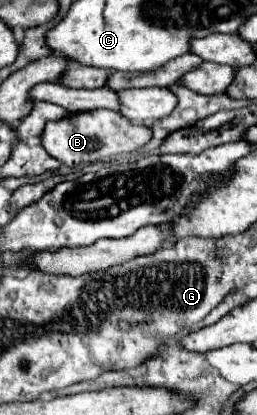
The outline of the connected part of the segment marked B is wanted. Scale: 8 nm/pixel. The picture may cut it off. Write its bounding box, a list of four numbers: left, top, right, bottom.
[42,109,152,167]

